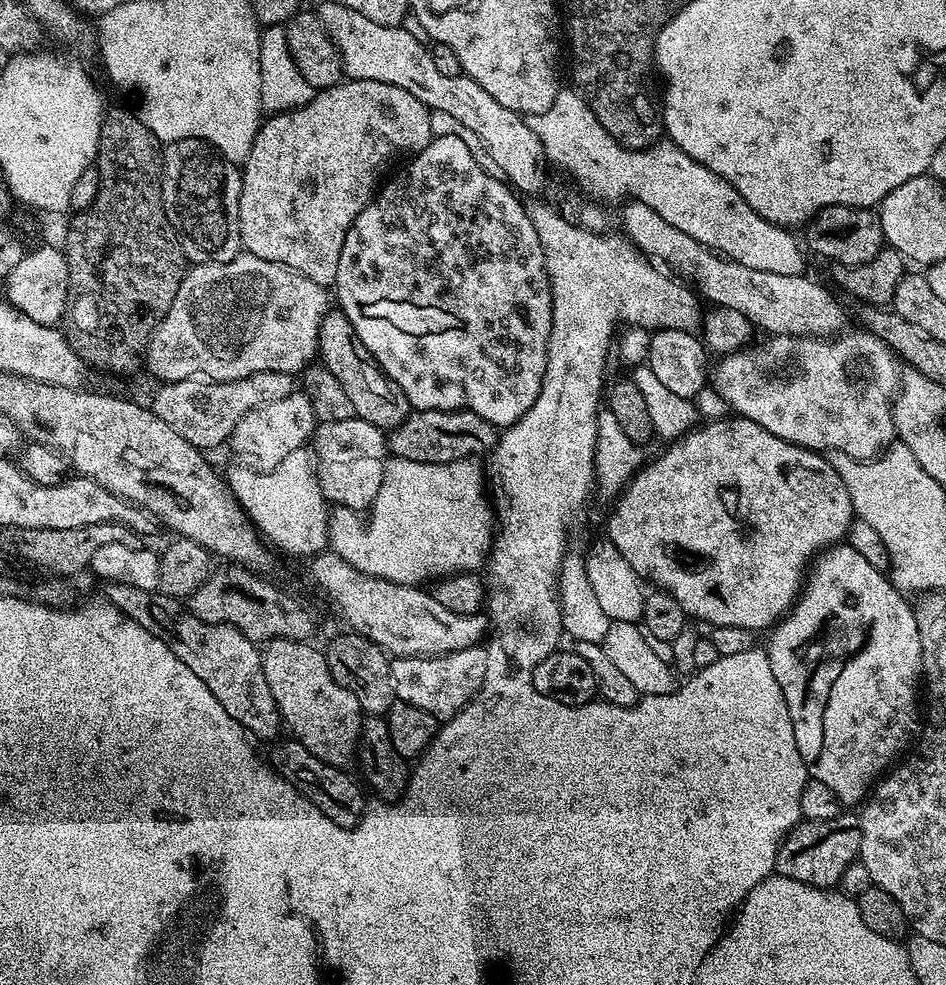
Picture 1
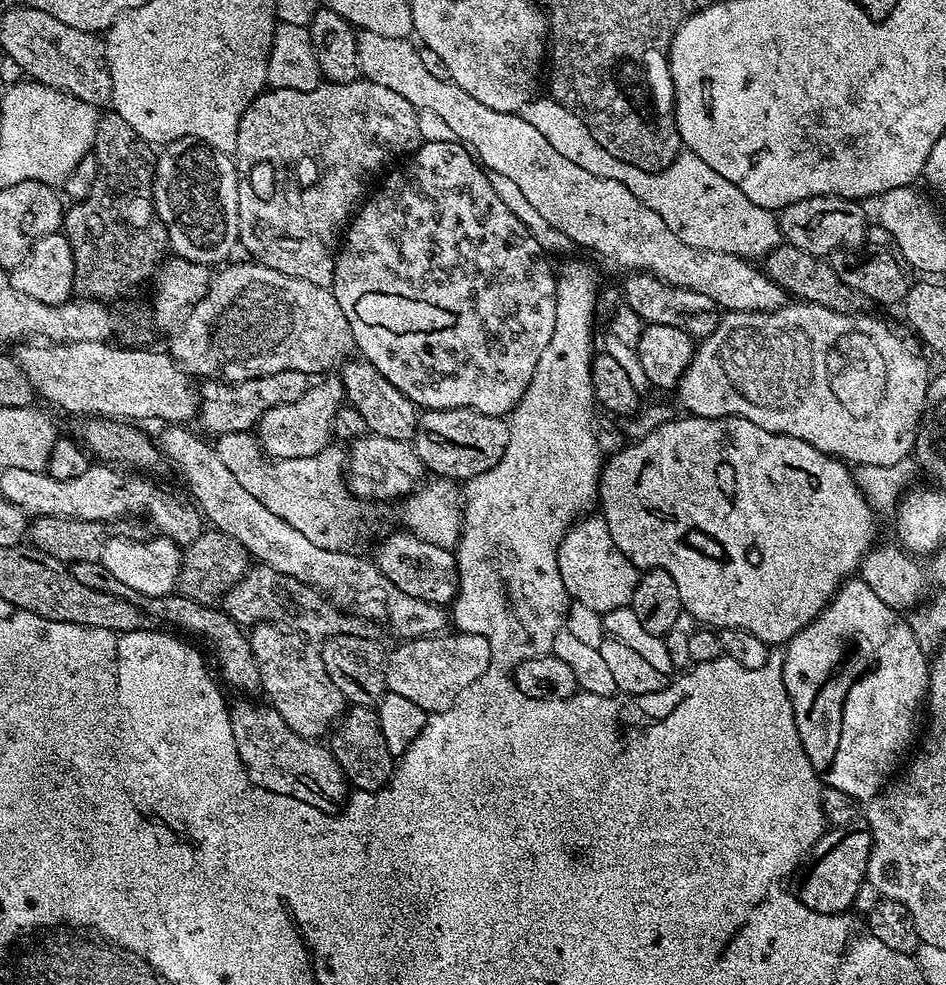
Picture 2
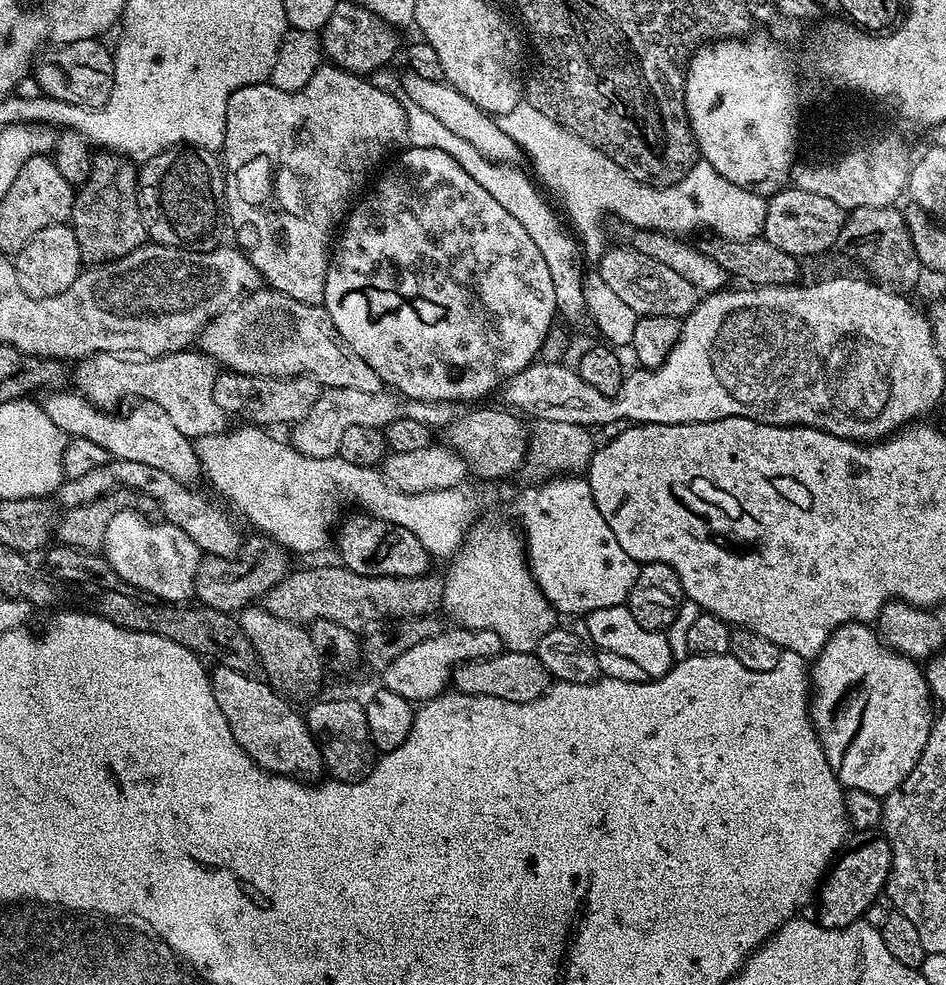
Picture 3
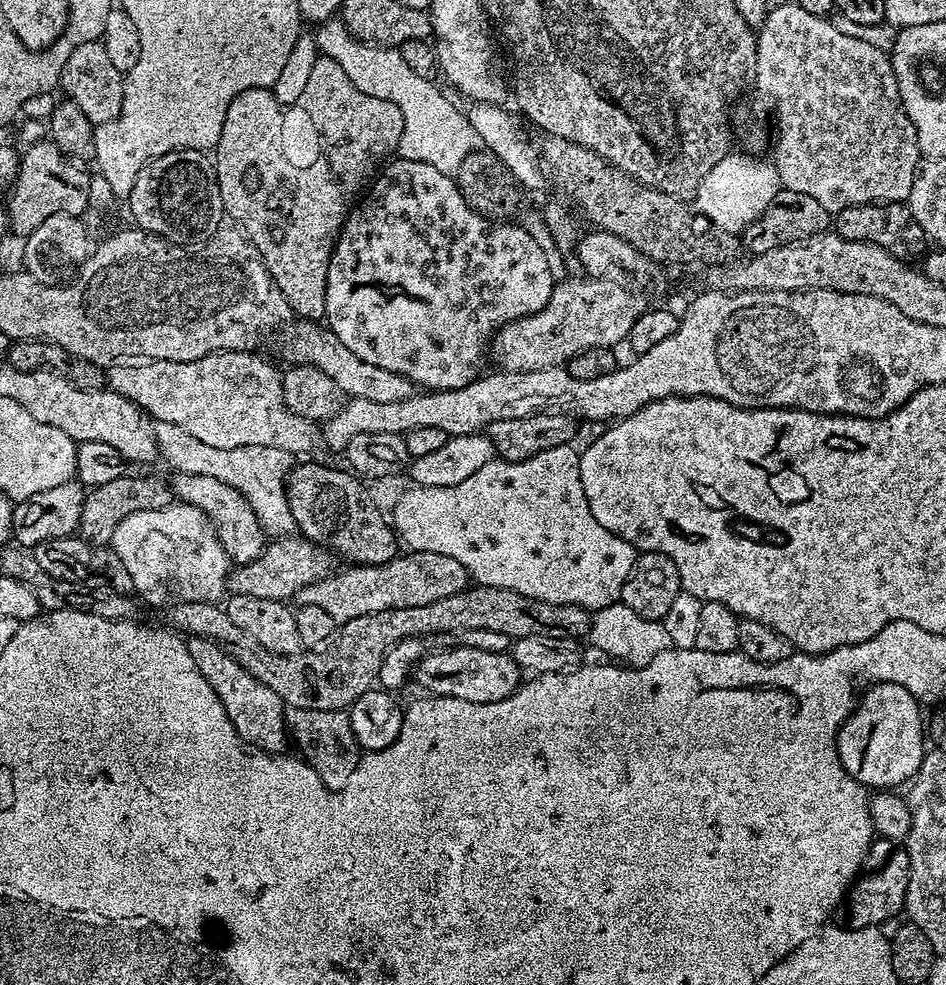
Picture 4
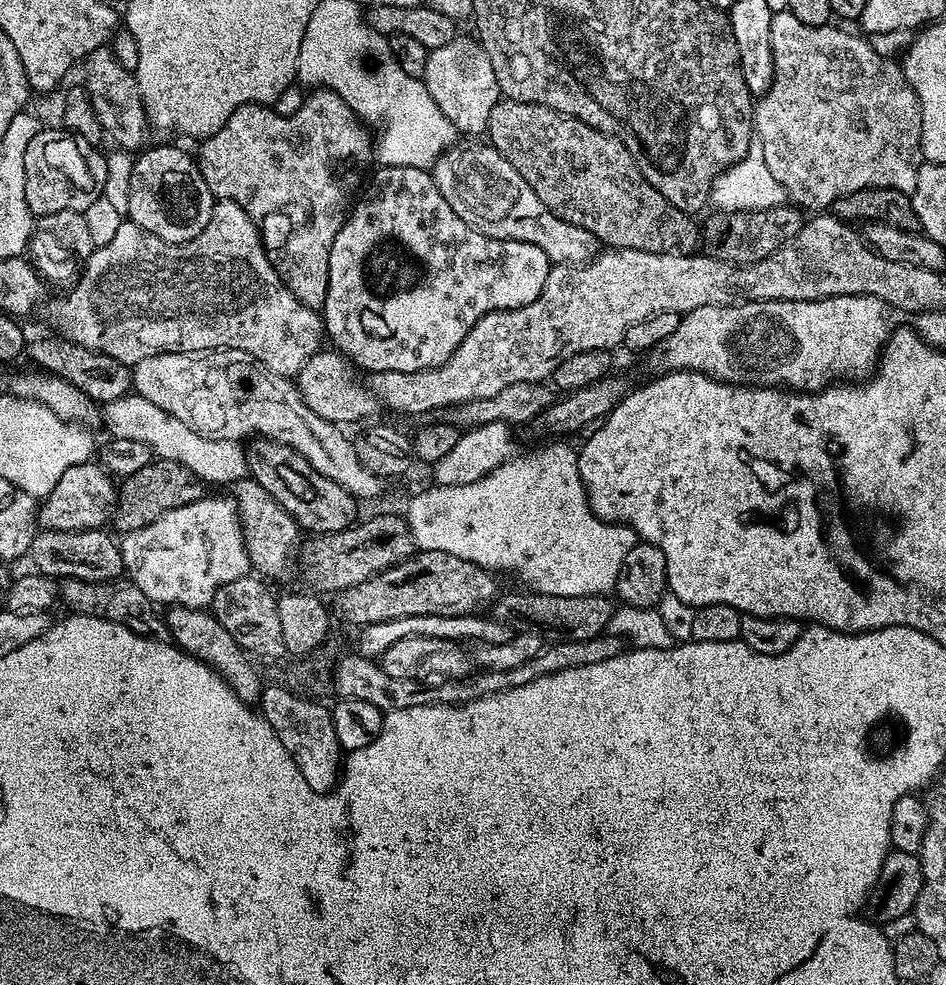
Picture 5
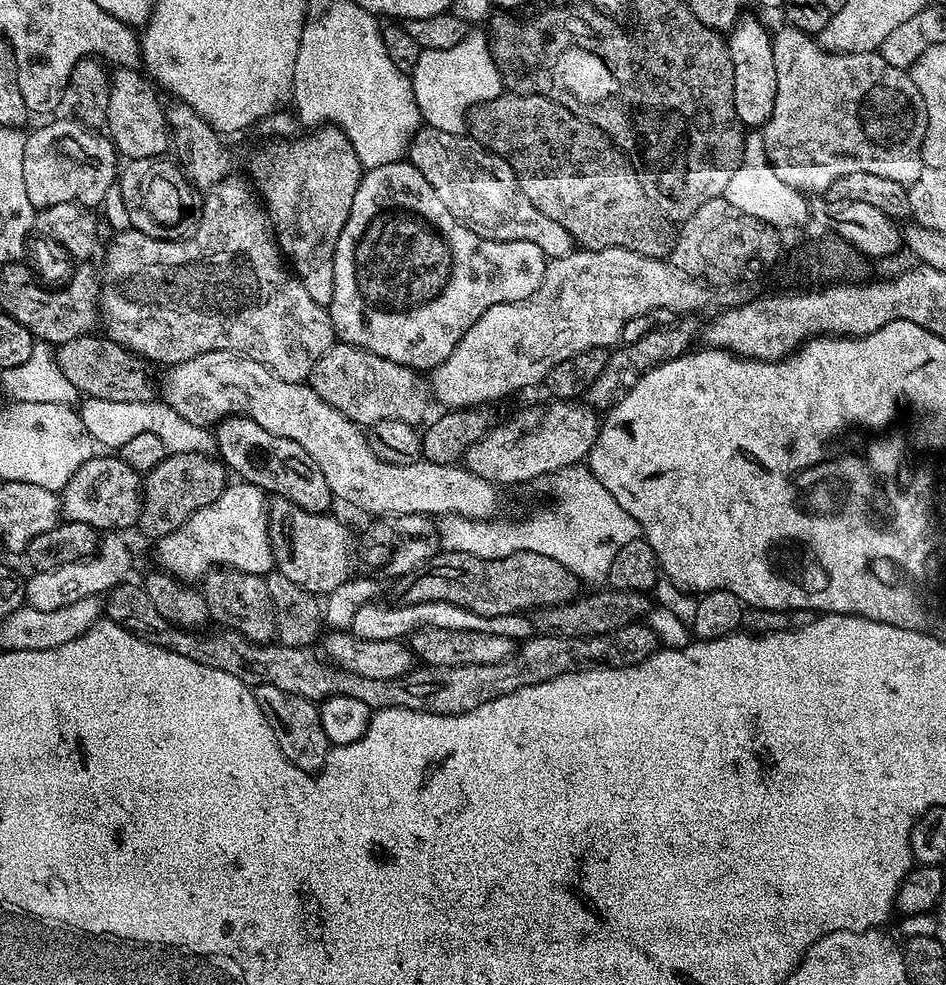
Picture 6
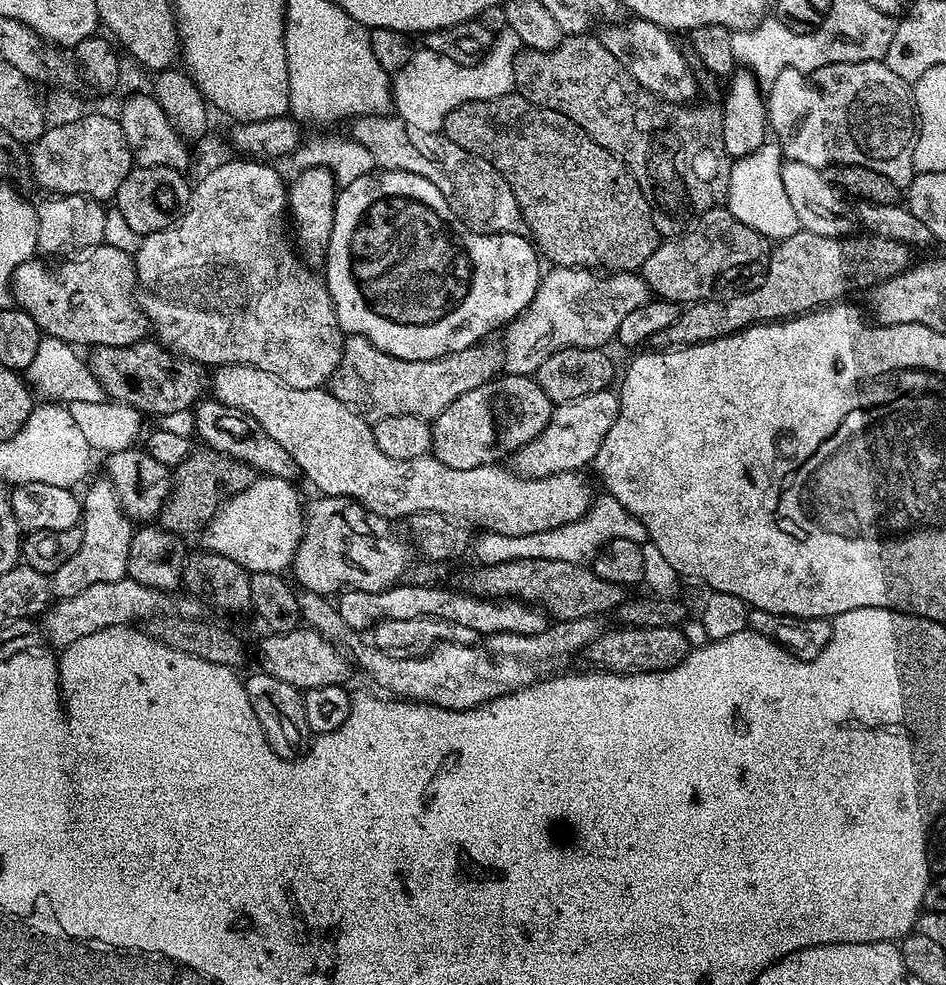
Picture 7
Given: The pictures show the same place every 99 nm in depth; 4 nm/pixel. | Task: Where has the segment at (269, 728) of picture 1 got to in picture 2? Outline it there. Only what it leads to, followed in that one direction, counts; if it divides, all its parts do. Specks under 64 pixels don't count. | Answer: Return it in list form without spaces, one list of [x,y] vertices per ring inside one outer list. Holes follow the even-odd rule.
[[[99,560],[78,562],[71,565],[71,569],[74,579],[84,583],[85,586],[91,586],[94,590],[106,590],[106,594],[114,594],[118,598],[126,598],[126,602],[134,602],[134,606],[138,606],[138,610],[145,612],[153,621],[161,620],[162,623],[169,624],[169,626],[164,625],[169,629],[177,628],[177,630],[172,629],[177,633],[189,632],[190,635],[197,636],[212,651],[212,656],[220,667],[219,679],[221,681],[224,679],[234,691],[240,692],[236,694],[252,698],[256,696],[255,692],[261,691],[258,666],[254,662],[254,654],[245,629],[233,622],[224,613],[223,607],[199,604],[194,602],[194,598],[186,598],[179,594],[170,596],[138,594],[138,590],[130,590],[130,586],[118,582],[118,578],[114,578],[114,574],[110,574],[110,570],[106,570],[106,566],[102,566]]]

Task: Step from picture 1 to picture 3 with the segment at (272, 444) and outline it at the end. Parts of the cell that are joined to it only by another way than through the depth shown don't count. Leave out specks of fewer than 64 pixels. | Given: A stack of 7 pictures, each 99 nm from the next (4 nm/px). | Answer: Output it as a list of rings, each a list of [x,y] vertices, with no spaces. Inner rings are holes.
[[[324,388],[318,402],[314,402],[310,414],[297,424],[291,425],[290,443],[292,447],[310,458],[330,458],[339,453],[342,446],[342,434],[350,430],[350,426],[366,426],[367,428],[385,429],[396,420],[413,420],[422,422],[433,430],[442,430],[458,415],[458,408],[451,400],[409,400],[401,399],[395,391],[350,390],[349,388]]]

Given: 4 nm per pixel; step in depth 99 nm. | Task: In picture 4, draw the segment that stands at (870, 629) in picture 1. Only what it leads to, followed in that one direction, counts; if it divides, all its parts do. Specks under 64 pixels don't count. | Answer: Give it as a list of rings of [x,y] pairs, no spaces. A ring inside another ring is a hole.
[[[873,684],[859,697],[854,711],[848,715],[846,722],[840,727],[840,733],[836,735],[836,745],[838,746],[838,754],[840,755],[842,766],[859,784],[863,784],[869,790],[896,790],[901,787],[899,784],[905,783],[904,785],[907,785],[915,777],[926,755],[926,747],[924,748],[924,740],[926,744],[926,719],[924,720],[923,714],[920,713],[920,708],[922,709],[921,701],[916,699],[915,694],[910,689],[903,688],[897,684]]]

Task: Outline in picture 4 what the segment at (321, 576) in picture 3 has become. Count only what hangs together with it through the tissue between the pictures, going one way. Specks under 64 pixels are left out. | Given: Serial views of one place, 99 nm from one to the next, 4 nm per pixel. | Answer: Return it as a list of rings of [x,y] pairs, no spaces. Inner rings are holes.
[[[413,552],[398,554],[385,564],[361,564],[348,566],[345,572],[323,576],[321,580],[310,582],[310,586],[302,586],[294,597],[297,605],[319,606],[326,610],[330,618],[334,618],[337,625],[342,626],[350,618],[362,618],[362,614],[370,614],[378,610],[402,610],[410,606],[430,606],[430,602],[438,602],[440,598],[450,598],[452,594],[463,592],[469,587],[470,573],[458,558],[450,558],[450,554],[430,554],[429,552]]]

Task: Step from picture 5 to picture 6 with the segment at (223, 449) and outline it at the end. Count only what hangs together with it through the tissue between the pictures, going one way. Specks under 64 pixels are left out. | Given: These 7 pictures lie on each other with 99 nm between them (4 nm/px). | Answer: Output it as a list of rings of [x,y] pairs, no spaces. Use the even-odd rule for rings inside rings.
[[[85,397],[81,404],[78,411],[83,425],[97,445],[108,447],[105,449],[118,450],[126,442],[130,442],[135,435],[144,433],[157,435],[170,454],[198,452],[210,454],[216,449],[216,439],[208,428],[200,427],[182,418],[173,407],[161,399],[146,402],[111,402],[110,399]]]

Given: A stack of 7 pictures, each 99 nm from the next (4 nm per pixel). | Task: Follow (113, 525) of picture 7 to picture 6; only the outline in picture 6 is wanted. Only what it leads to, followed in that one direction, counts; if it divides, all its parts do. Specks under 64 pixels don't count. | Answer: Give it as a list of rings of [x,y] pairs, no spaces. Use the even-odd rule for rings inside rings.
[[[108,534],[99,541],[96,552],[78,562],[70,562],[66,566],[58,566],[54,570],[33,571],[32,577],[24,580],[24,599],[27,607],[34,610],[58,610],[61,606],[70,606],[70,602],[78,602],[91,596],[103,597],[119,584],[129,579],[128,571],[132,568],[132,552],[123,540],[123,535]]]

